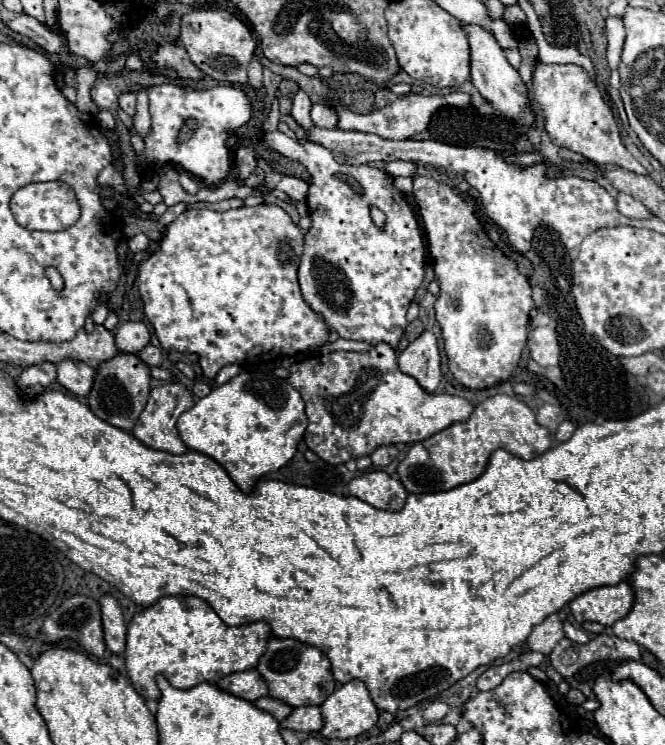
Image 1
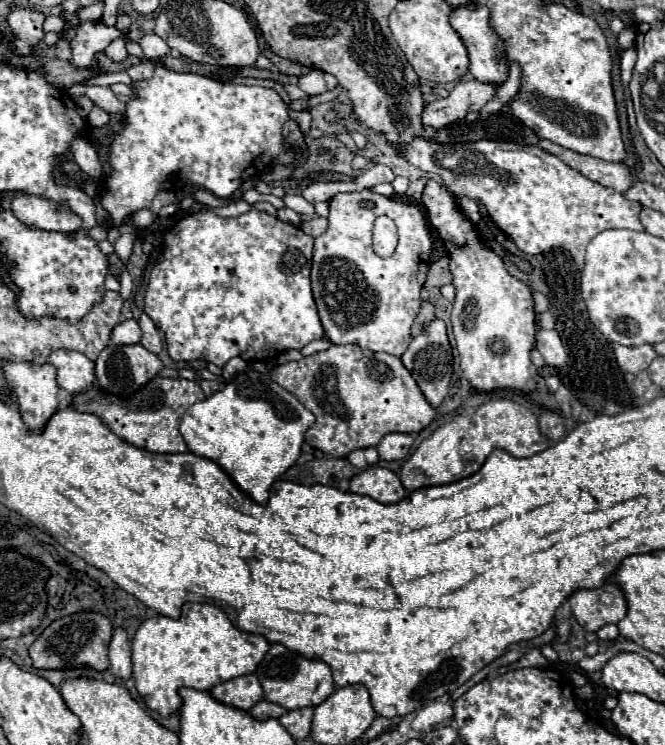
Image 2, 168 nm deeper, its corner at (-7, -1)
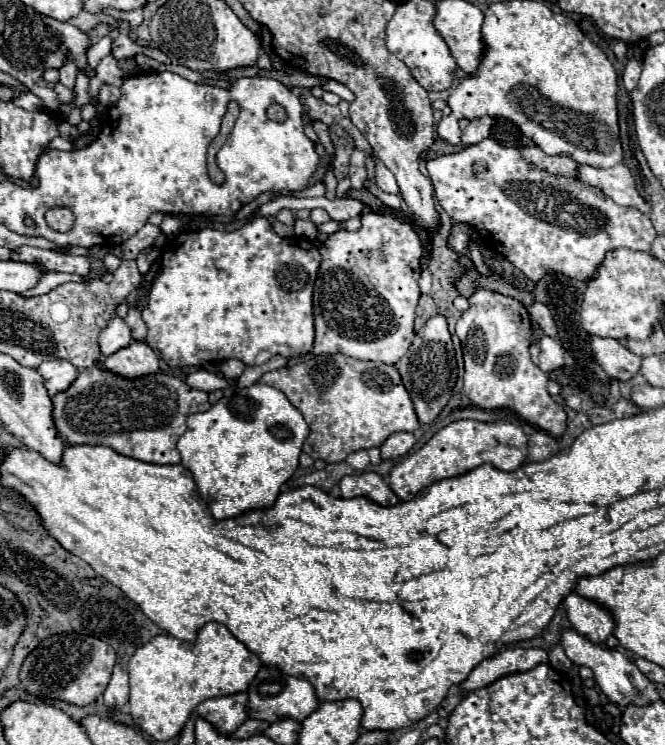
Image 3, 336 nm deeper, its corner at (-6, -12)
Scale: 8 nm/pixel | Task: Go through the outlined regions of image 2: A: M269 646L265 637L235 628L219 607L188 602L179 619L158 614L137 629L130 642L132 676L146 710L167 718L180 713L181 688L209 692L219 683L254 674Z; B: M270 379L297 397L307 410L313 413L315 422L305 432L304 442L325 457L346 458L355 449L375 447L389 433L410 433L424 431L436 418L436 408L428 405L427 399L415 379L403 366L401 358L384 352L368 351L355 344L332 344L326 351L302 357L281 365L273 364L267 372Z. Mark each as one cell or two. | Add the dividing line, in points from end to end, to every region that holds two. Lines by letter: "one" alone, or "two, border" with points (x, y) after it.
A: one
B: one

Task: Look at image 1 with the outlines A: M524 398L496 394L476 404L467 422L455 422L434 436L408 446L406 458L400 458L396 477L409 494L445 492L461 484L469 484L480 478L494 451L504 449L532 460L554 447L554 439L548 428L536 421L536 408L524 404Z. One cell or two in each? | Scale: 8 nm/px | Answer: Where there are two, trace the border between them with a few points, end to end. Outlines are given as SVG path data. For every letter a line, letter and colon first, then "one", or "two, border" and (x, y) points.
A: one

